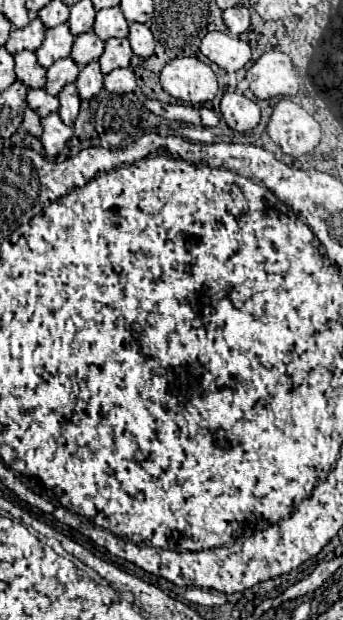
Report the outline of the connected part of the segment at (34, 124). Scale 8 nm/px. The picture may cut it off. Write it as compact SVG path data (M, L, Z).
M27 108L25 110L25 116L23 116L23 126L25 126L25 130L29 132L29 134L33 134L33 136L41 136L41 118L31 110L31 108Z

